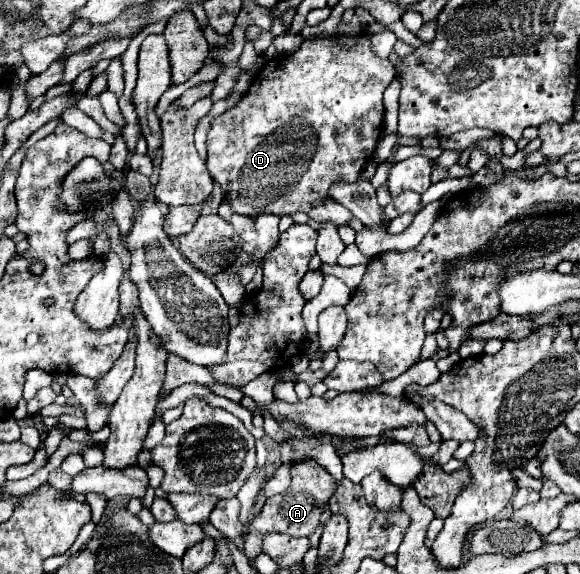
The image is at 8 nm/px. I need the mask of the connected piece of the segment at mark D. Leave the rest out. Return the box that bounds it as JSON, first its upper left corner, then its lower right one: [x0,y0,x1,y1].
[208,34,396,218]

